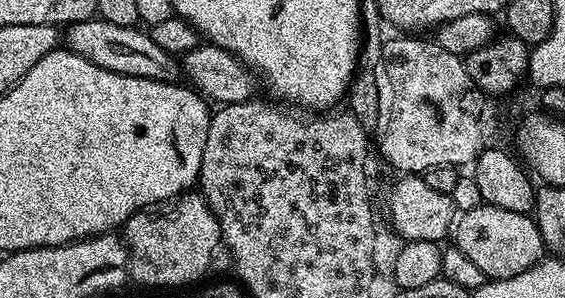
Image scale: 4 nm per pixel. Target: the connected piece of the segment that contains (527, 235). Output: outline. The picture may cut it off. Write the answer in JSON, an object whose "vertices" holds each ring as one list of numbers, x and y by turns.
{"vertices":[[481,204,476,206,476,210,461,213,457,217,452,240,457,248,468,254,468,259,474,265,484,270,490,280,516,278,524,274,524,270,539,264,546,252,546,243,540,238,540,230,533,215,500,210,491,204]]}

